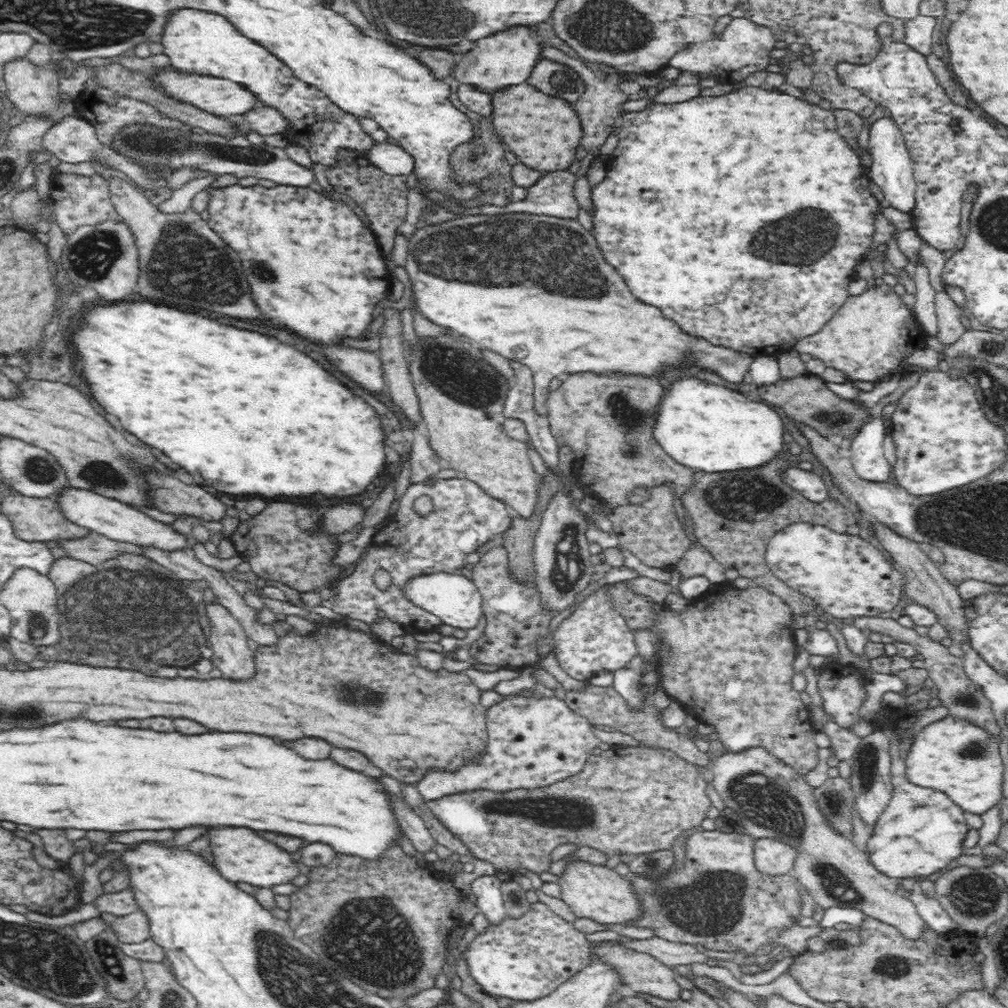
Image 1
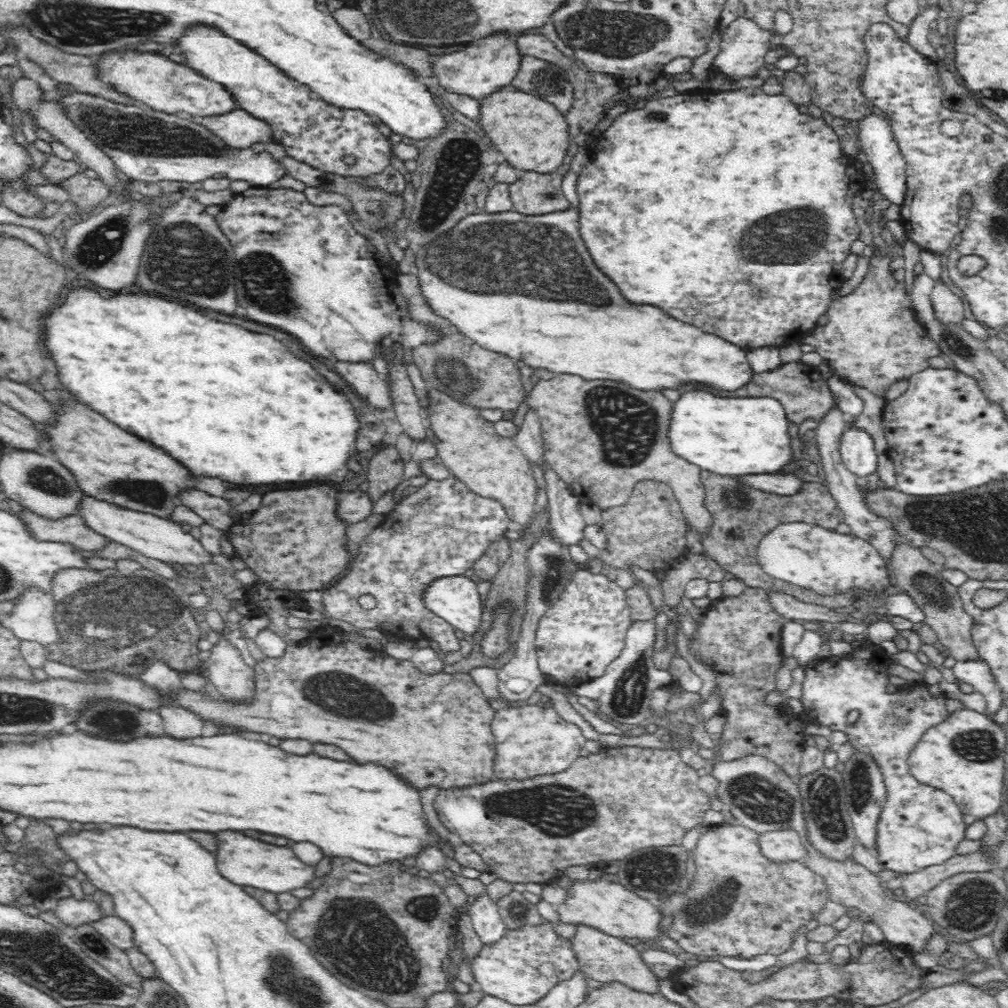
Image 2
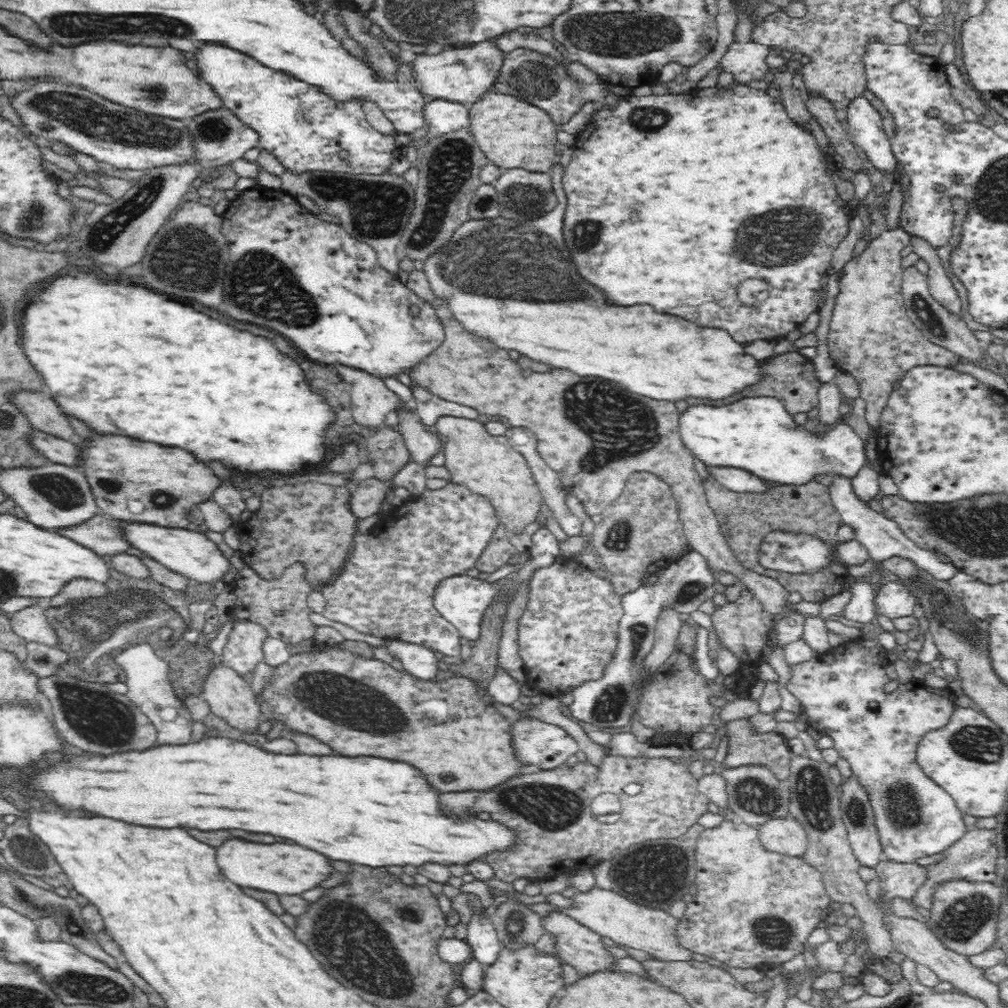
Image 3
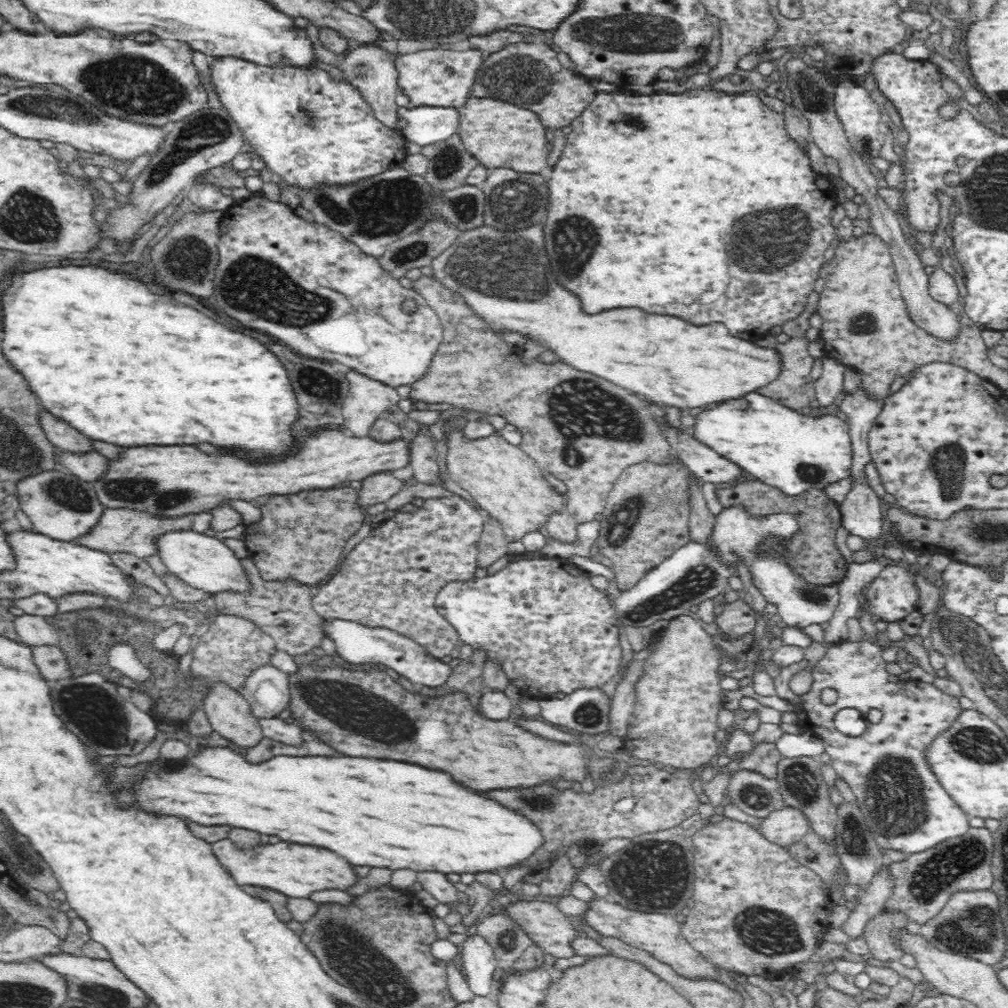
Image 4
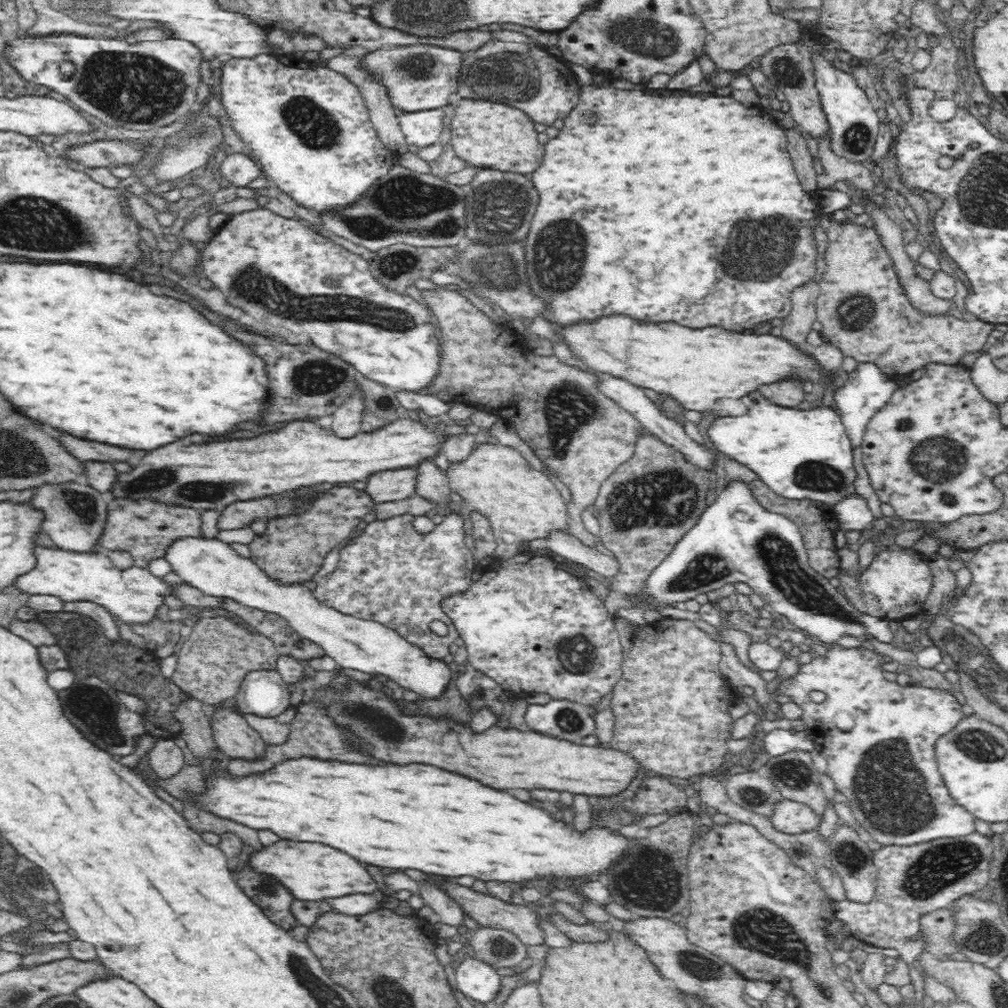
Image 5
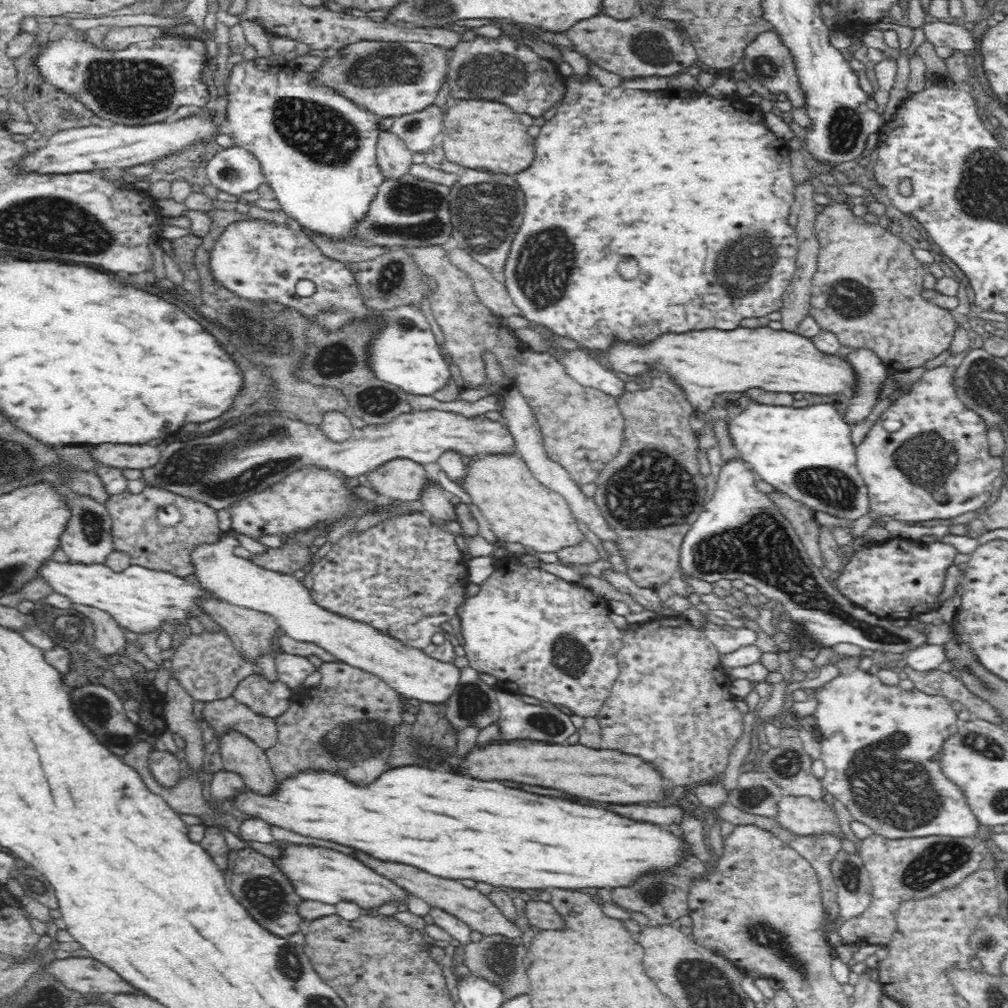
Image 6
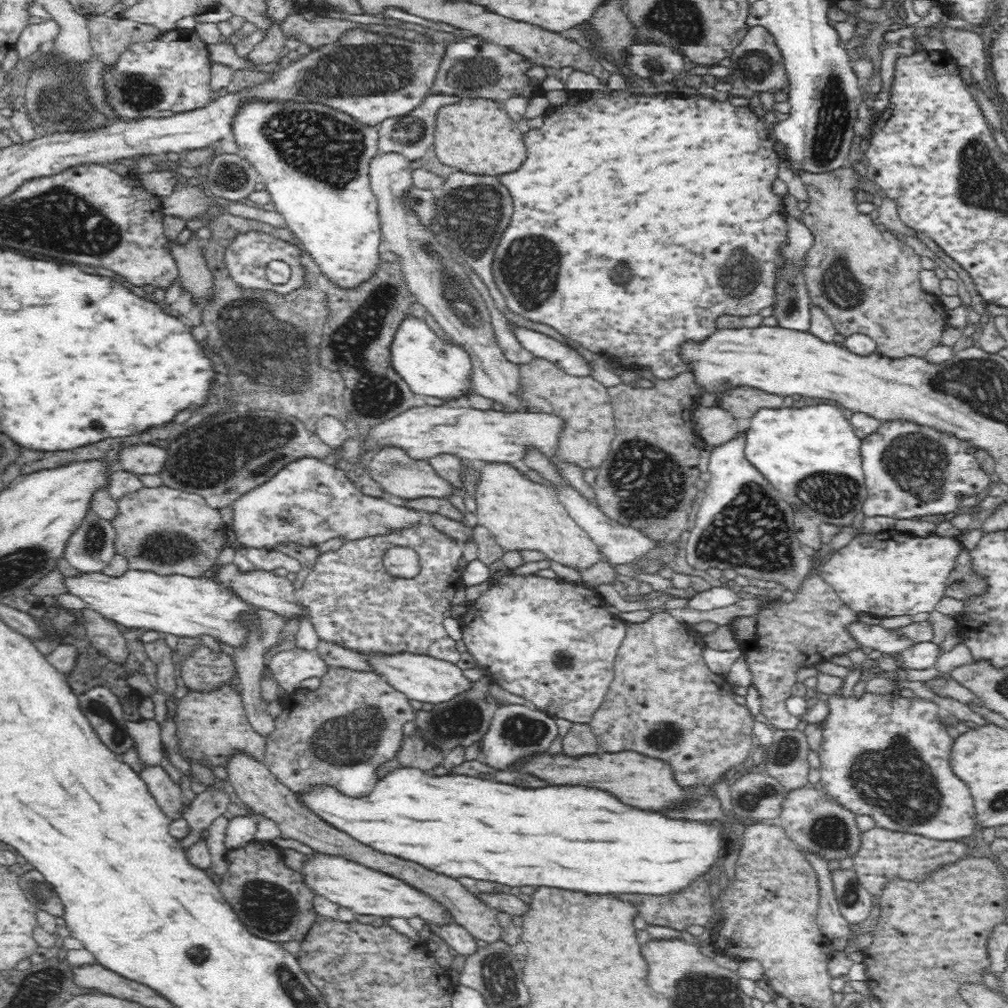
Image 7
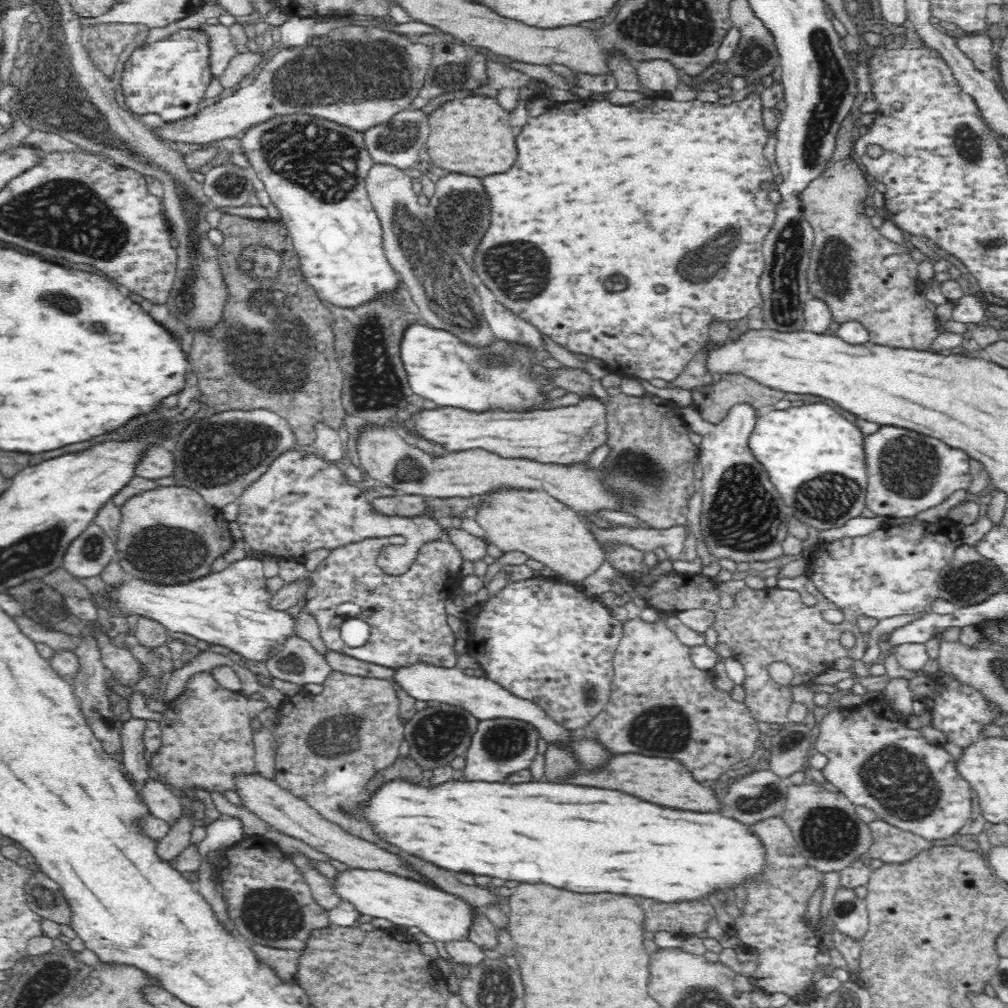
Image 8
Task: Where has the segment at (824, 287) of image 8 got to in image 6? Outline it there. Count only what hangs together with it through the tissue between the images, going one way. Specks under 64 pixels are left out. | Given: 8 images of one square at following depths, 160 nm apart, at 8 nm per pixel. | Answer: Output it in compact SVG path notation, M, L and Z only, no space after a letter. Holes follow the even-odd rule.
M832 188L827 194L832 200L830 204L822 204L813 224L819 247L808 298L808 314L816 319L820 328L834 332L842 344L872 348L892 372L920 367L948 350L957 320L949 309L926 300L922 294L924 269L912 254L913 247L882 225L870 224L852 214L848 204L835 200L837 191Z

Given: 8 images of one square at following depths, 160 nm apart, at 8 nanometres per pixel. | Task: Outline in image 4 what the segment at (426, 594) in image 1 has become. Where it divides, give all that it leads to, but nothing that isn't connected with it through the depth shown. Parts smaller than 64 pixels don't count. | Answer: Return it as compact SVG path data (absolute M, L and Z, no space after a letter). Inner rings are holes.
M520 556L513 560L502 570L498 570L495 574L486 575L482 578L474 577L466 582L453 582L447 584L437 592L435 604L441 616L449 622L449 624L458 633L459 638L468 646L474 649L474 652L481 651L486 657L486 663L494 663L505 674L508 683L520 689L524 693L528 691L528 696L532 698L541 698L542 694L554 694L554 692L566 692L571 694L578 690L593 690L601 688L607 682L610 682L618 672L620 672L620 664L622 664L622 646L619 642L619 629L615 617L617 616L614 607L611 604L611 597L608 592L602 592L593 587L590 583L590 575L584 570L574 565L566 558L554 557L531 557Z

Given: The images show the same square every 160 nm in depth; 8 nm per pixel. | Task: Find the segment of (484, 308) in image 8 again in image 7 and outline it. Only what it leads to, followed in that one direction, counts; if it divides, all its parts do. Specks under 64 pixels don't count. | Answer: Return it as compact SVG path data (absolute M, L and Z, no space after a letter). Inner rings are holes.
M510 321L508 326L520 346L535 357L549 360L571 375L589 375L589 363L572 347L536 330L518 326L516 322Z

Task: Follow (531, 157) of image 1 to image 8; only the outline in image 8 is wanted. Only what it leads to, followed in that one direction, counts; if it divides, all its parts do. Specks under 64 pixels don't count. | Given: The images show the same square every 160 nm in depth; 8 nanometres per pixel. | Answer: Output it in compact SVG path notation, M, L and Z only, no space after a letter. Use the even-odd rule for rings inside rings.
M468 95L444 102L436 112L428 115L430 134L424 144L424 159L448 173L482 178L488 174L506 172L516 160L514 134L508 112L498 101L488 96Z

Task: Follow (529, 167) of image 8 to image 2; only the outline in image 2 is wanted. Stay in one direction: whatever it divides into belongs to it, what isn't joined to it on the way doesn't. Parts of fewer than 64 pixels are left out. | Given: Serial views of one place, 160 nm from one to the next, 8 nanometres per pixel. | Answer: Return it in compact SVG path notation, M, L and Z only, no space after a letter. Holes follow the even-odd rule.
M742 88L742 90L728 90L728 92L712 92L712 90L700 90L694 94L678 94L672 98L654 98L648 100L644 104L644 108L630 109L627 112L616 116L610 126L602 132L602 136L594 138L590 144L590 160L588 164L580 170L578 174L578 182L576 182L576 194L578 194L578 232L580 238L594 262L594 266L608 276L614 286L620 290L620 294L632 302L632 304L652 304L652 306L660 306L666 314L678 318L678 320L686 320L706 332L714 332L742 348L756 348L766 345L784 345L791 343L798 343L799 338L808 334L812 328L816 328L820 316L824 316L832 302L832 294L841 288L844 279L840 274L842 264L850 253L852 242L856 241L859 236L860 229L858 227L858 220L855 219L852 211L852 186L850 182L854 182L851 176L846 174L846 170L852 165L851 159L844 154L842 156L842 148L838 142L837 134L830 128L828 124L822 120L821 117L808 118L804 114L798 112L798 108L786 98L786 96L768 96L764 90L760 88ZM732 246L736 246L736 250L740 252L742 258L750 260L750 262L758 262L758 264L792 264L792 266L776 266L772 274L782 274L784 279L780 276L770 276L770 284L766 284L766 276L760 274L760 266L754 264L754 276L750 280L750 268L748 274L740 274L738 270L744 268L736 268L738 264L718 264L718 260L726 260L732 254ZM792 284L798 284L802 292L802 310L800 314L794 314L794 322L789 324L782 322L780 318L780 304L786 306L786 288L794 288ZM720 286L740 286L740 298L750 298L750 296L742 296L742 294L750 294L756 288L766 288L768 290L768 298L764 300L756 300L756 328L750 324L750 320L734 320L734 318L718 318L718 316L710 316L708 312L702 312L698 308L690 308L690 304L704 304L704 300L700 300L704 296L704 290L698 288L720 288Z

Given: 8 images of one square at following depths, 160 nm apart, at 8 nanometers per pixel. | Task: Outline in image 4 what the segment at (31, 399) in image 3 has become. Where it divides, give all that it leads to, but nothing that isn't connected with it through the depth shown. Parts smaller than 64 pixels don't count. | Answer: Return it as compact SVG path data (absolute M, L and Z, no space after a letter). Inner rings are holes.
M41 411L40 421L48 440L58 449L76 454L86 454L94 450L94 442L88 436L82 436L64 422L58 422L48 412Z

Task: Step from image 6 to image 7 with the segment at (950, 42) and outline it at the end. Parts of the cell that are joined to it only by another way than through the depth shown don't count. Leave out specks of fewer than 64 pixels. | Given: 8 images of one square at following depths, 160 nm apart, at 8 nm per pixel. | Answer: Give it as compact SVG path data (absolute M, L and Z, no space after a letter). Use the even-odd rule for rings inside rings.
M945 27L940 38L959 67L968 66L977 81L988 78L988 52L986 44L980 38L979 30L969 27L963 29Z

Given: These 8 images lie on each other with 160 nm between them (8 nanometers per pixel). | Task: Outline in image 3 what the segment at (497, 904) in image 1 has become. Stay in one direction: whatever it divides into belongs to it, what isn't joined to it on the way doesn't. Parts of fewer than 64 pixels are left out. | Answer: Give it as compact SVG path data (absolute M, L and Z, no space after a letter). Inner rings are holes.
M473 914L470 918L464 941L472 949L476 962L480 962L484 967L492 966L503 950L489 917L481 914Z

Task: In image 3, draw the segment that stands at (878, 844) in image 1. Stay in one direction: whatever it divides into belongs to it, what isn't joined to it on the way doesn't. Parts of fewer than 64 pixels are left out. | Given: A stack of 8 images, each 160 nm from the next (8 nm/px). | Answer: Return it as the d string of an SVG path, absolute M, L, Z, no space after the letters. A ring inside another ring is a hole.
M860 638L832 648L830 652L817 654L807 662L788 665L790 678L784 688L800 701L804 720L831 740L832 752L850 764L853 776L866 791L870 808L873 808L884 859L912 863L945 851L969 829L964 823L964 814L958 810L952 796L946 794L932 778L928 778L917 762L918 744L922 738L928 732L944 728L957 706L955 700L942 694L944 690L928 687L921 680L918 684L910 682L899 685L892 692L884 692L884 686L890 681L885 670L888 664L888 653L877 641Z

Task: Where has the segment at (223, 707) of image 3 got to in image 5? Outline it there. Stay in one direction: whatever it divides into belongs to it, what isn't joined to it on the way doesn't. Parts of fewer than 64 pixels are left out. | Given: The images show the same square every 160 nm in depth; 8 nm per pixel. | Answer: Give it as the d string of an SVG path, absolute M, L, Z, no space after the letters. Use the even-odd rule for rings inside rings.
M218 708L210 721L215 744L230 760L254 762L266 756L266 744L260 735L231 708Z

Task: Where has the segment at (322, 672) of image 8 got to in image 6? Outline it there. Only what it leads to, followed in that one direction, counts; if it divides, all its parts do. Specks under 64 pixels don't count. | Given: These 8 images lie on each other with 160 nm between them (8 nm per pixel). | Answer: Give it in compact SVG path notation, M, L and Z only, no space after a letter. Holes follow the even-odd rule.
M280 653L275 656L275 660L279 682L290 691L300 688L305 678L317 670L306 656Z

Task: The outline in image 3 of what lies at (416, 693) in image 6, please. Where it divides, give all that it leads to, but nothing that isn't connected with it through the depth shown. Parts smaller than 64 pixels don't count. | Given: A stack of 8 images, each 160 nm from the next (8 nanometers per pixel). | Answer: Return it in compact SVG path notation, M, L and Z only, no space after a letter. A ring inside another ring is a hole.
M125 522L125 533L134 547L158 561L162 566L185 576L187 579L196 580L200 584L214 584L222 580L233 566L230 559L222 554L222 550L210 538L207 538L200 530L192 531L185 528L164 528L164 526L152 526L152 524L136 524ZM386 639L380 648L384 648L393 659L400 660L404 672L414 679L432 681L440 670L434 652L424 646L399 639Z

